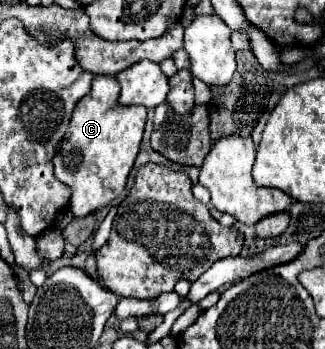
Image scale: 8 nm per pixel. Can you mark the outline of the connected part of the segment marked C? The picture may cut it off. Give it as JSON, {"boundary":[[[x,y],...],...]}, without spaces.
{"boundary":[[[94,75],[90,93],[76,103],[60,151],[54,153],[54,175],[72,189],[70,211],[74,217],[86,217],[110,205],[124,191],[128,173],[138,155],[146,125],[146,107],[124,107],[118,103],[118,95],[120,85],[116,77]]]}

